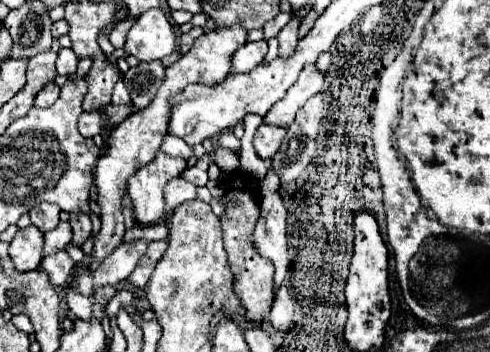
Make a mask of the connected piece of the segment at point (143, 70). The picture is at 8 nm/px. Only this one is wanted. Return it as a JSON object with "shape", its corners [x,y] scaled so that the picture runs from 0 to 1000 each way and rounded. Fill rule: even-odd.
{"shape":[[[331,173],[310,179],[286,179],[273,196],[261,196],[253,207],[253,236],[261,241],[269,298],[278,310],[294,310],[306,298],[306,287],[318,276],[331,230],[335,230],[339,190]]]}

